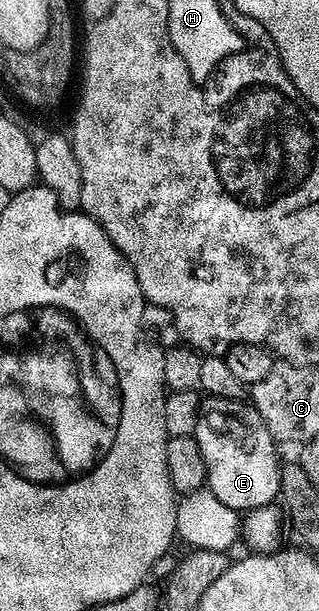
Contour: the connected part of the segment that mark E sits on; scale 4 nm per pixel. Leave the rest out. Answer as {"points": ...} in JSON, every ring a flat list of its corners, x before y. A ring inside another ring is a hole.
{"points":[[204,398,199,404,197,429,193,438,201,449,201,457,205,457,206,490,211,491,213,497,221,501,221,505,240,513,248,513,272,506,280,498,279,482,282,479,281,460,279,461,280,448,269,433,269,429,265,429,265,421,261,421,261,413,257,413,257,409,251,406,250,402]]}

